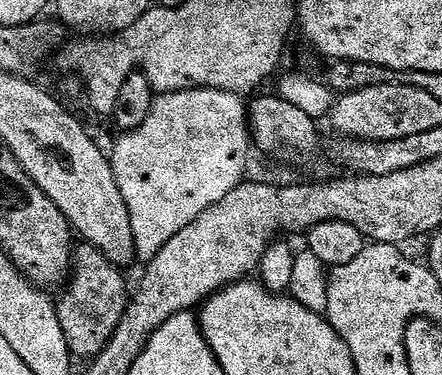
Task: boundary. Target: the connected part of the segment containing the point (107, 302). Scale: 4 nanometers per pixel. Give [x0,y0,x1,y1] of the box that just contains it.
[56,244,130,355]

